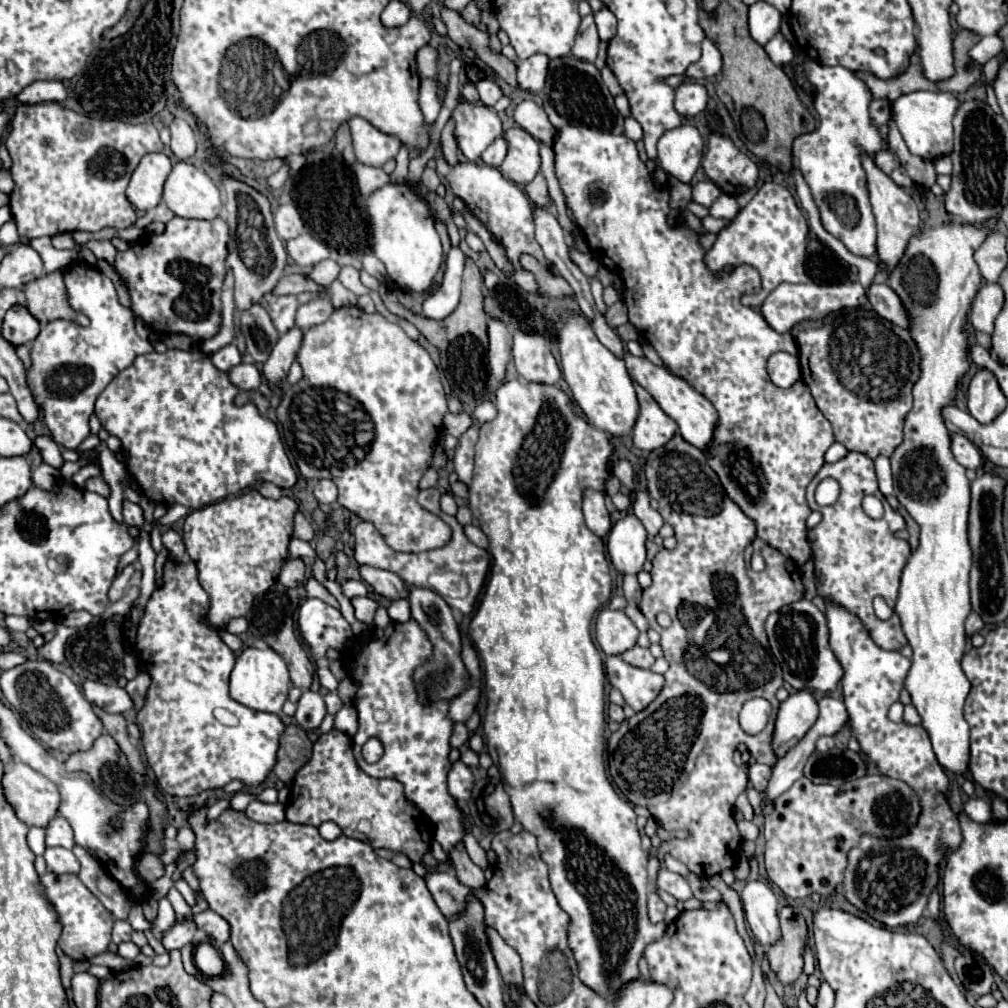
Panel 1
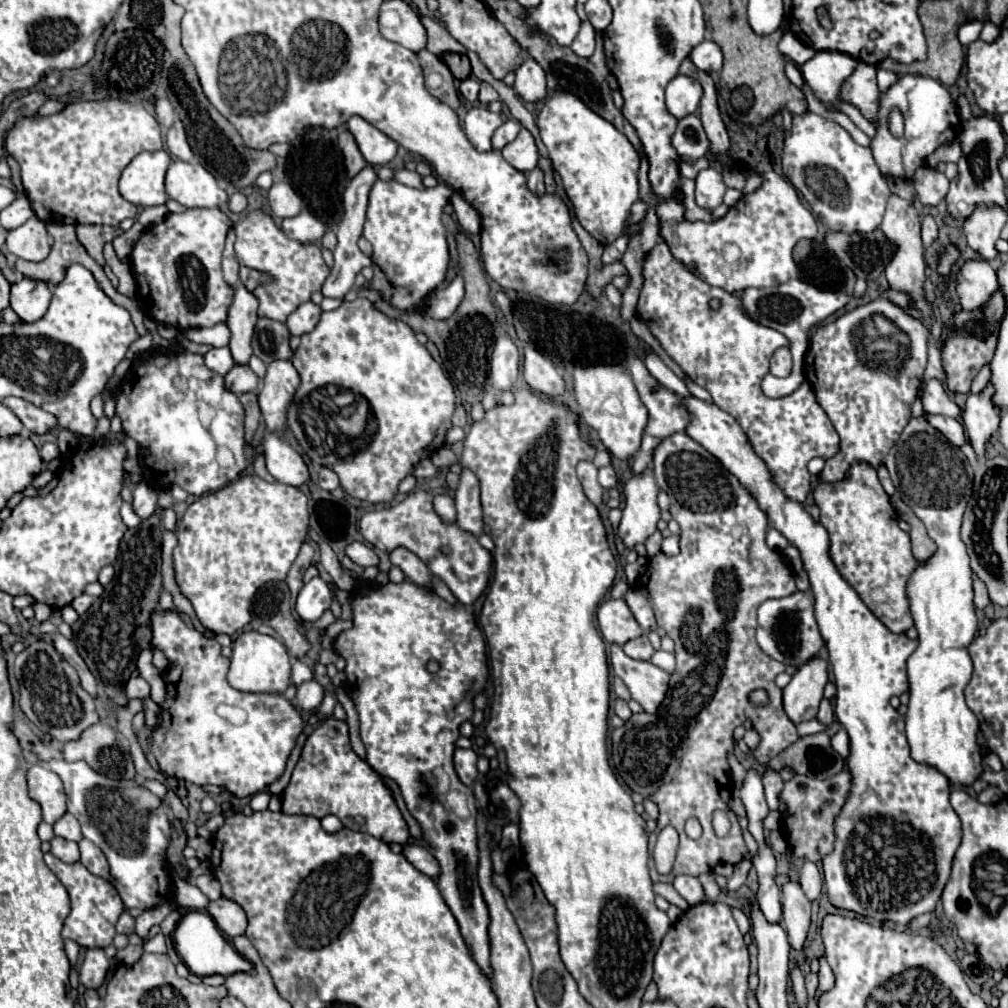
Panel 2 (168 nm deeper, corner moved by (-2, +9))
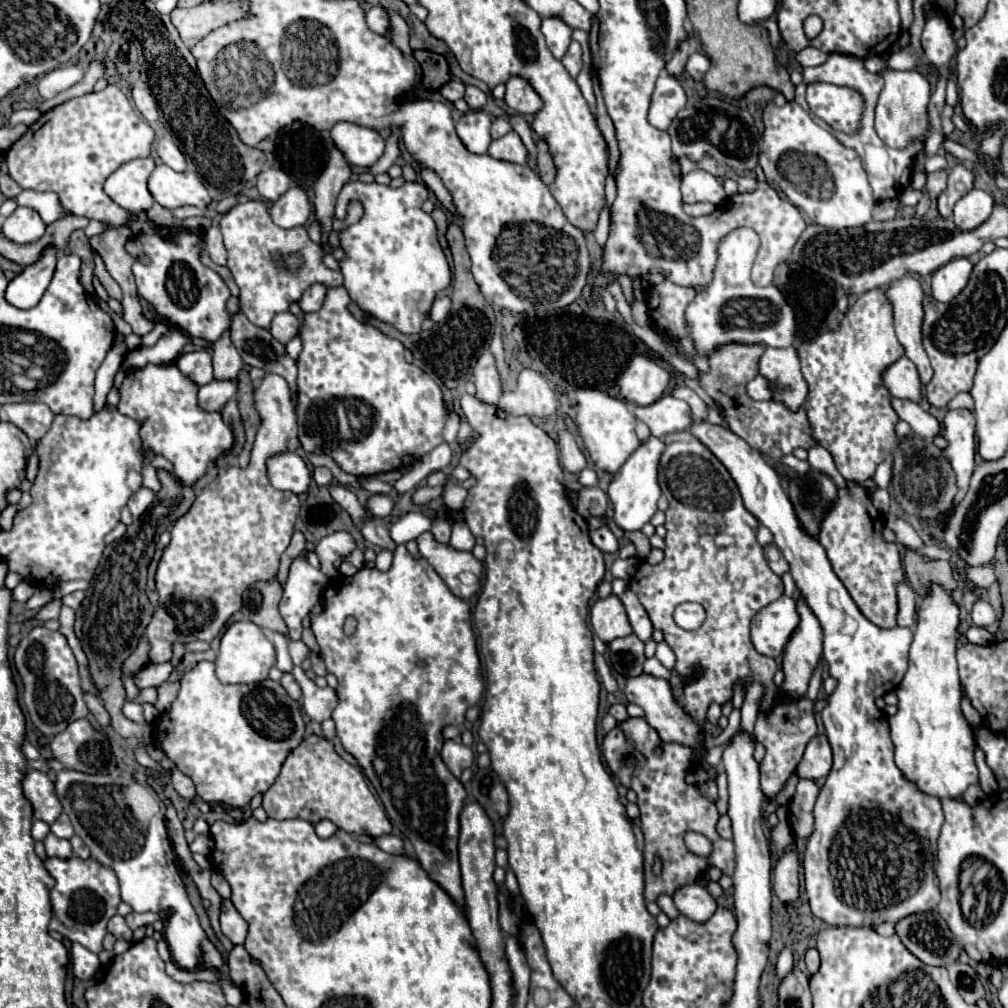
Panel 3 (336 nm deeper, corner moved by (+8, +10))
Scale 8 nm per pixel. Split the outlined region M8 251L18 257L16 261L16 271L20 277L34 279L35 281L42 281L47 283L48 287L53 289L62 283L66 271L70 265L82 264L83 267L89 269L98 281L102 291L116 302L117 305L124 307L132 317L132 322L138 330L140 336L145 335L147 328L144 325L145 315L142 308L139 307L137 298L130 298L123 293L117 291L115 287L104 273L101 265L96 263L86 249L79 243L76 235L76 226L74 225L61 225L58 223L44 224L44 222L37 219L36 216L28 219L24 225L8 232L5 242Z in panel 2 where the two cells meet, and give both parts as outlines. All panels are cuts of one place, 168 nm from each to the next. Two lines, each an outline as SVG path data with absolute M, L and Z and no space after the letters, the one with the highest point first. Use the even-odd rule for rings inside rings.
M32 216L24 225L8 232L5 242L12 255L32 262L44 261L50 253L51 244L48 225L36 216Z
M52 223L48 225L48 232L50 239L52 241L51 250L44 259L44 261L39 262L32 262L32 261L25 261L25 259L18 259L16 261L16 271L20 277L26 277L28 279L34 279L35 281L42 281L47 283L48 287L53 289L56 288L60 283L62 283L63 278L66 274L66 271L70 265L73 264L82 264L83 267L89 269L94 277L98 281L98 285L100 285L102 291L112 299L112 301L116 302L117 305L124 307L132 317L132 322L134 326L138 330L138 334L140 336L145 335L147 332L147 328L144 325L145 315L142 311L142 308L139 307L139 303L137 302L137 298L130 298L123 293L117 291L115 287L112 286L112 283L104 273L104 269L101 265L96 263L90 255L88 255L86 249L79 243L77 235L76 235L76 226L74 225L61 225L58 223Z

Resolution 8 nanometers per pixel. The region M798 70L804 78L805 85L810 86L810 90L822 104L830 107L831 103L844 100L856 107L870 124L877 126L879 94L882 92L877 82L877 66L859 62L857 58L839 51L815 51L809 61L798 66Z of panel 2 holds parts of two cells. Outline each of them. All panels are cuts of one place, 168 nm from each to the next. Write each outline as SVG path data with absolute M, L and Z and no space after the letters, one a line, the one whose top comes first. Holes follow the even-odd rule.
M815 51L798 70L814 96L830 107L831 103L841 100L841 86L849 80L858 63L857 58L839 51Z
M859 62L849 80L841 86L841 100L856 107L870 124L877 126L881 92L877 82L877 66Z

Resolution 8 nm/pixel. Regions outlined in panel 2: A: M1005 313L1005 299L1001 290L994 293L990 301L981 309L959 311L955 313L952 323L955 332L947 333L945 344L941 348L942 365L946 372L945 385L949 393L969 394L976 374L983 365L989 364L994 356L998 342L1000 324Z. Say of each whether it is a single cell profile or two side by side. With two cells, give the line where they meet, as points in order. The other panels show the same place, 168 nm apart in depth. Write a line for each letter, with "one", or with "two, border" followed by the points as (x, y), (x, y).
A: one

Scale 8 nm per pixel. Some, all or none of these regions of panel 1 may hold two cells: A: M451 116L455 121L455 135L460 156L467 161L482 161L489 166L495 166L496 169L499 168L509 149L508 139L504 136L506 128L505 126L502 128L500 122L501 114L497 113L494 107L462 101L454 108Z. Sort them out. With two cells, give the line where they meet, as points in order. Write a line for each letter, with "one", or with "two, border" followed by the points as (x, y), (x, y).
A: two, border (503, 136), (498, 137), (481, 154), (481, 160)

